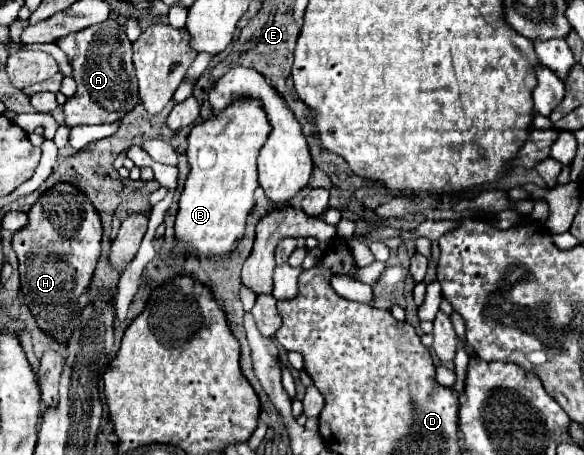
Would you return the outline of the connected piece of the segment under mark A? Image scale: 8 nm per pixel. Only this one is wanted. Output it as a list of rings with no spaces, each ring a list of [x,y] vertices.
[[[108,18],[88,30],[68,34],[68,38],[62,38],[56,44],[68,54],[74,68],[74,80],[78,84],[76,96],[64,104],[68,126],[118,122],[134,110],[138,104],[138,86],[132,64],[132,44],[116,20]]]

